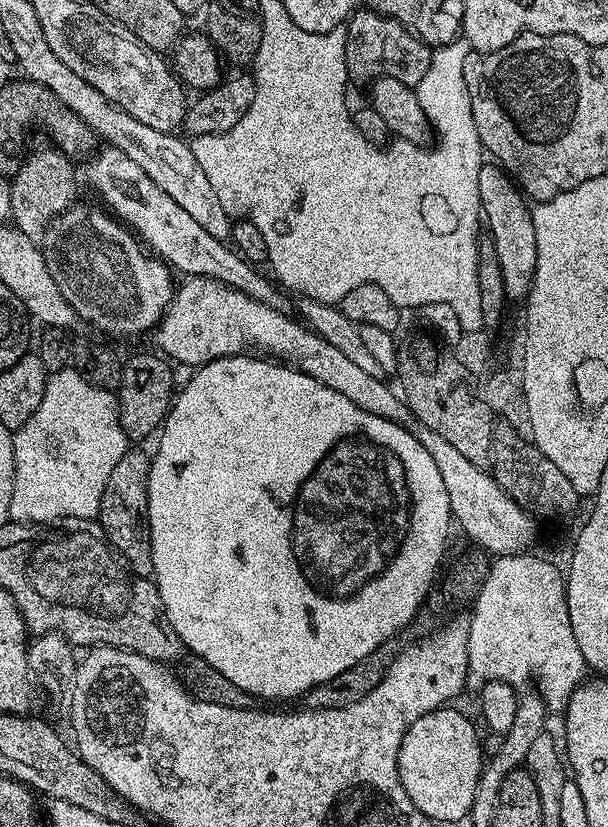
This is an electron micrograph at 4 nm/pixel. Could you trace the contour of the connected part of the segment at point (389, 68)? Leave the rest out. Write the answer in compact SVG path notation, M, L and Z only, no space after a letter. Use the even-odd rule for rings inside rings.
M371 10L353 11L347 21L345 62L347 75L356 80L371 81L374 74L383 73L386 76L396 76L402 84L420 81L425 77L426 70L430 70L433 49L425 44L414 32L408 31L404 25L384 16L381 12Z

